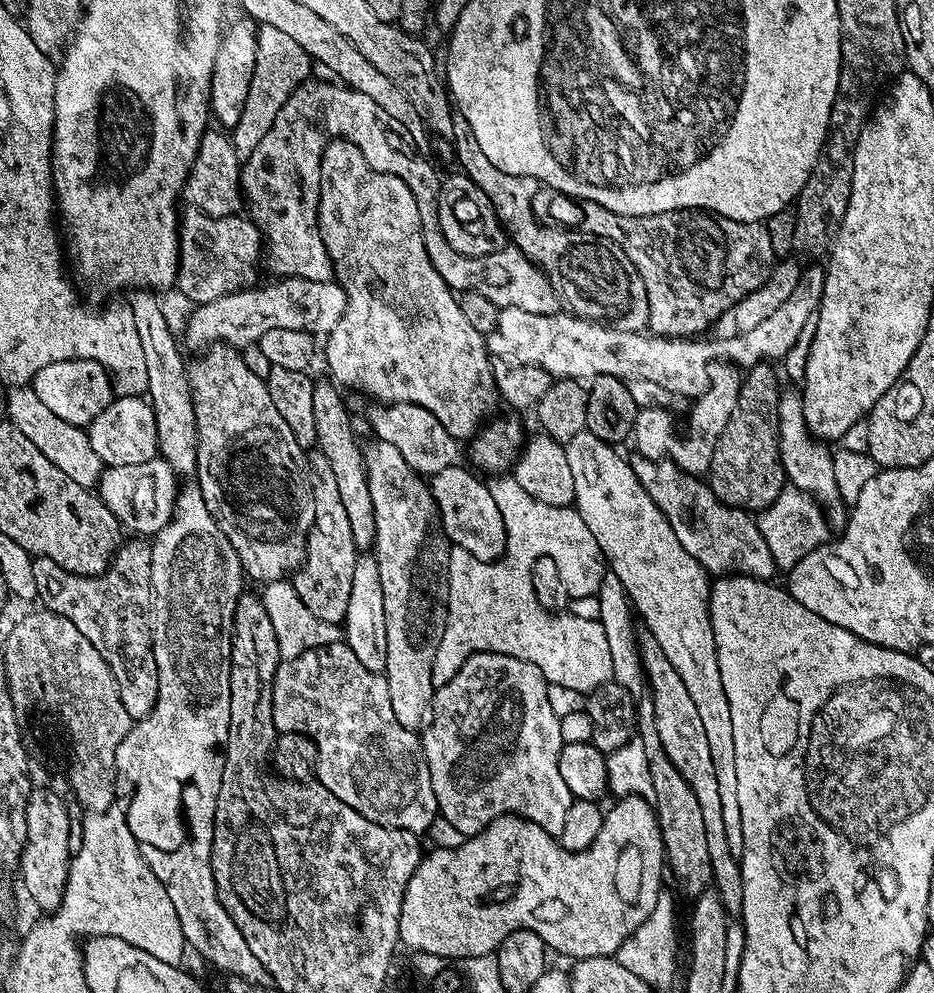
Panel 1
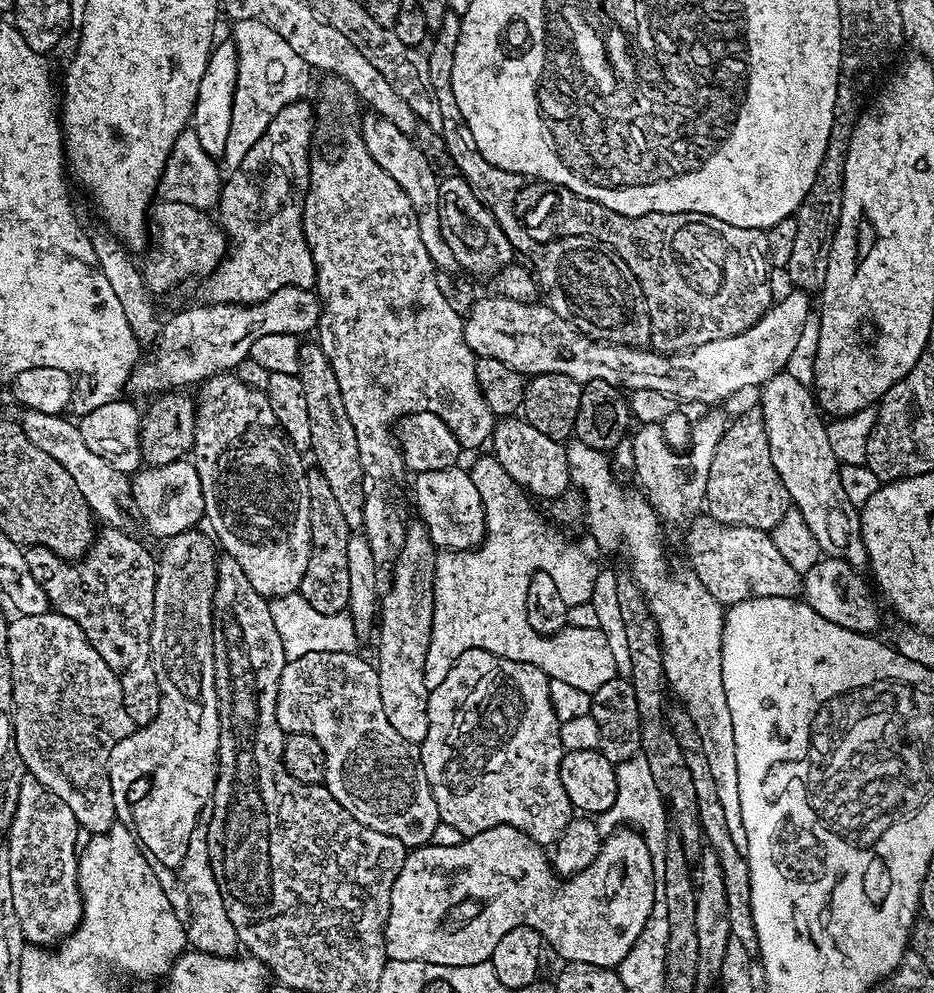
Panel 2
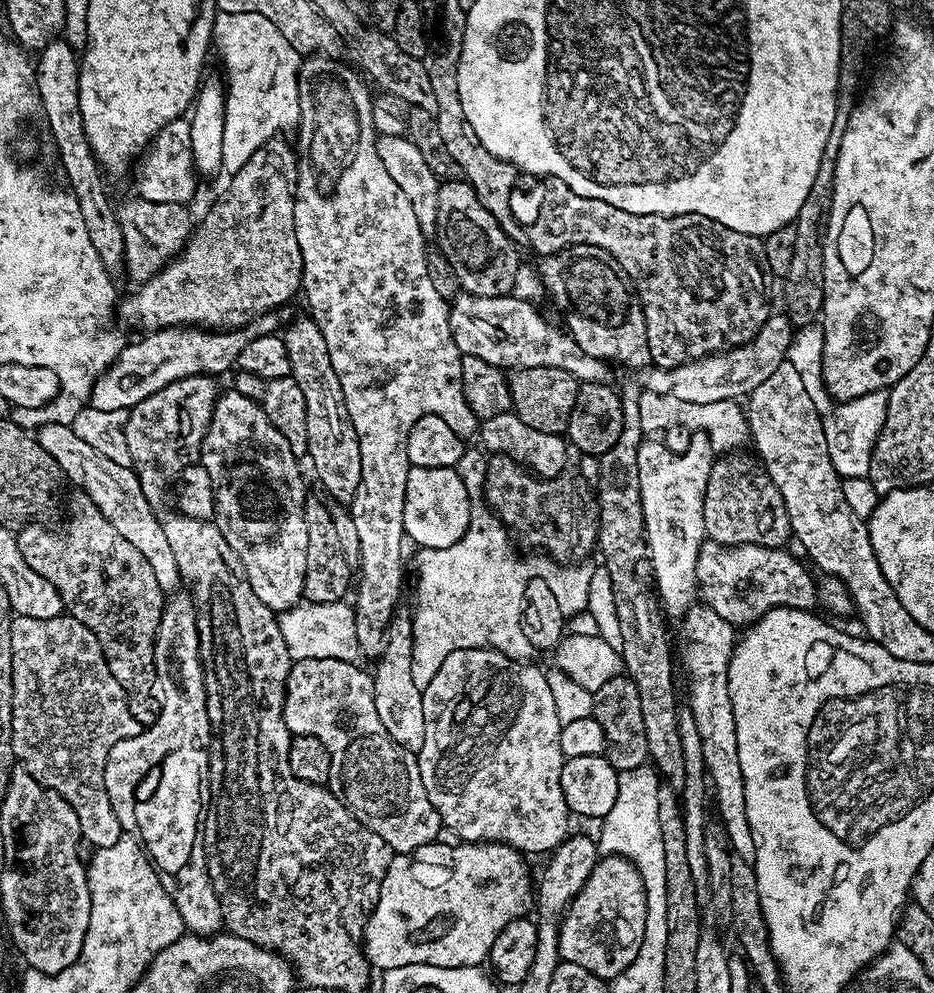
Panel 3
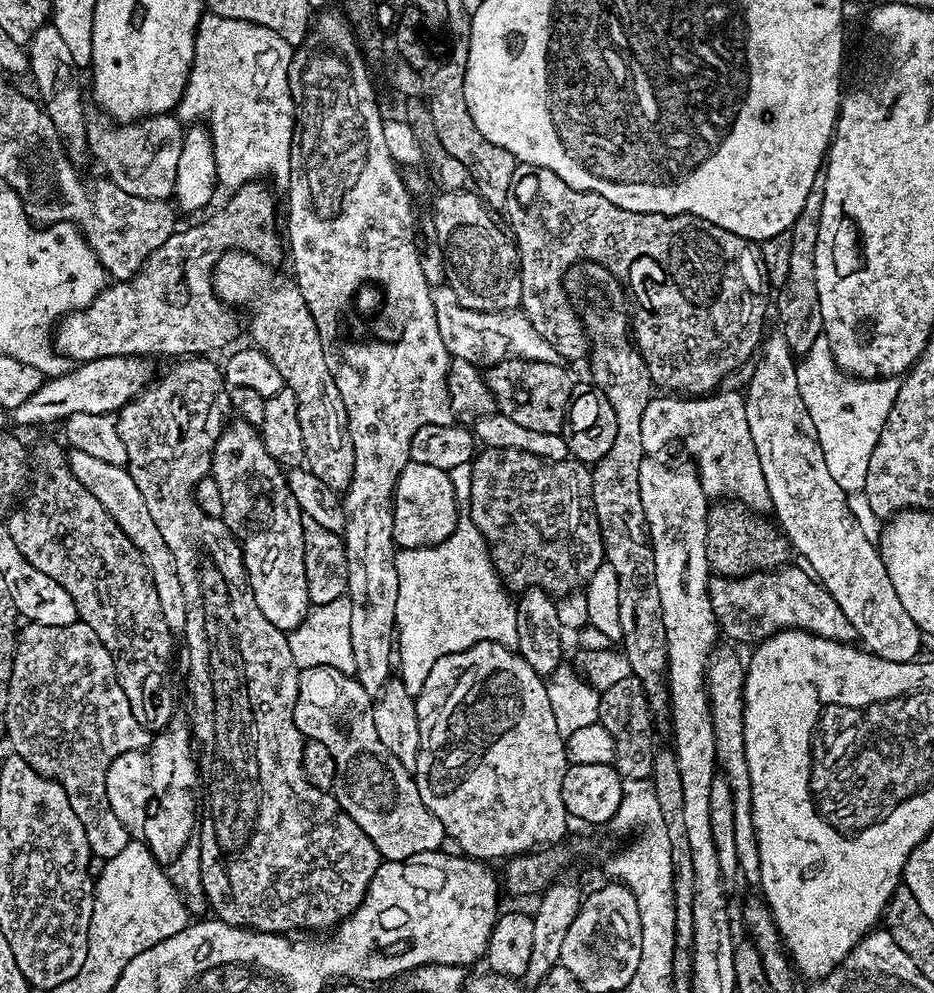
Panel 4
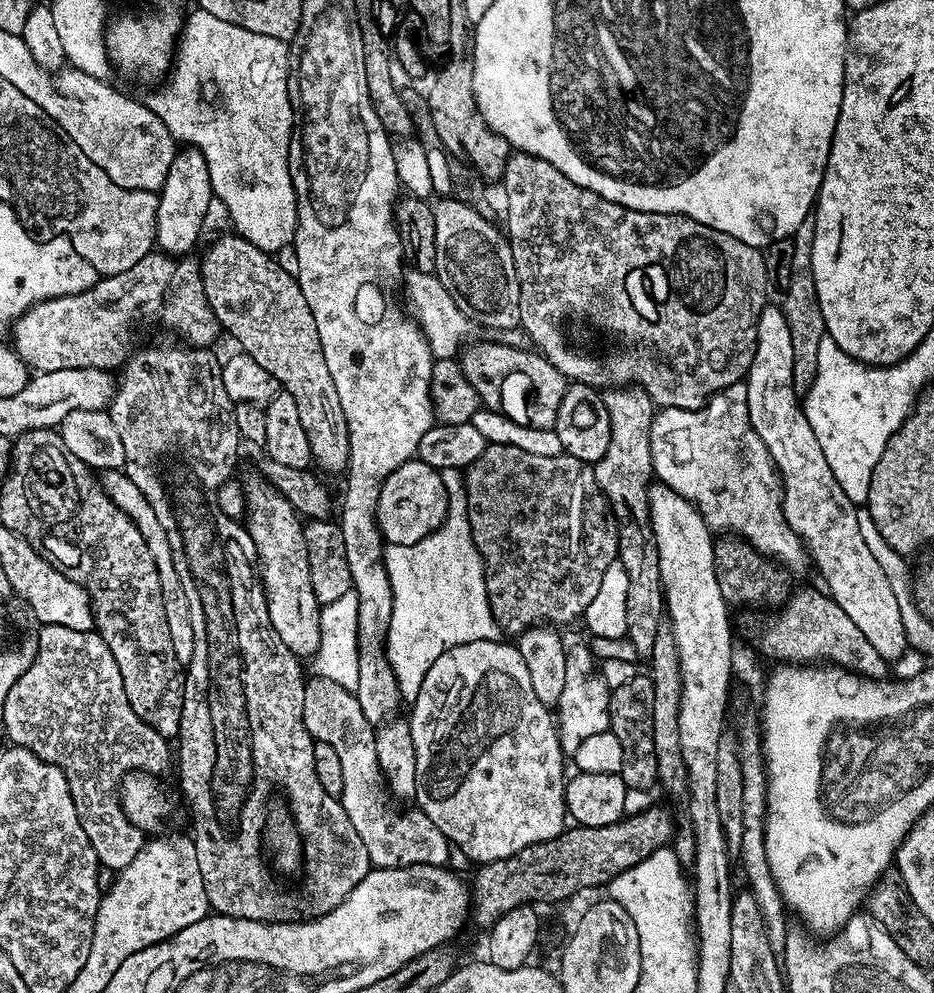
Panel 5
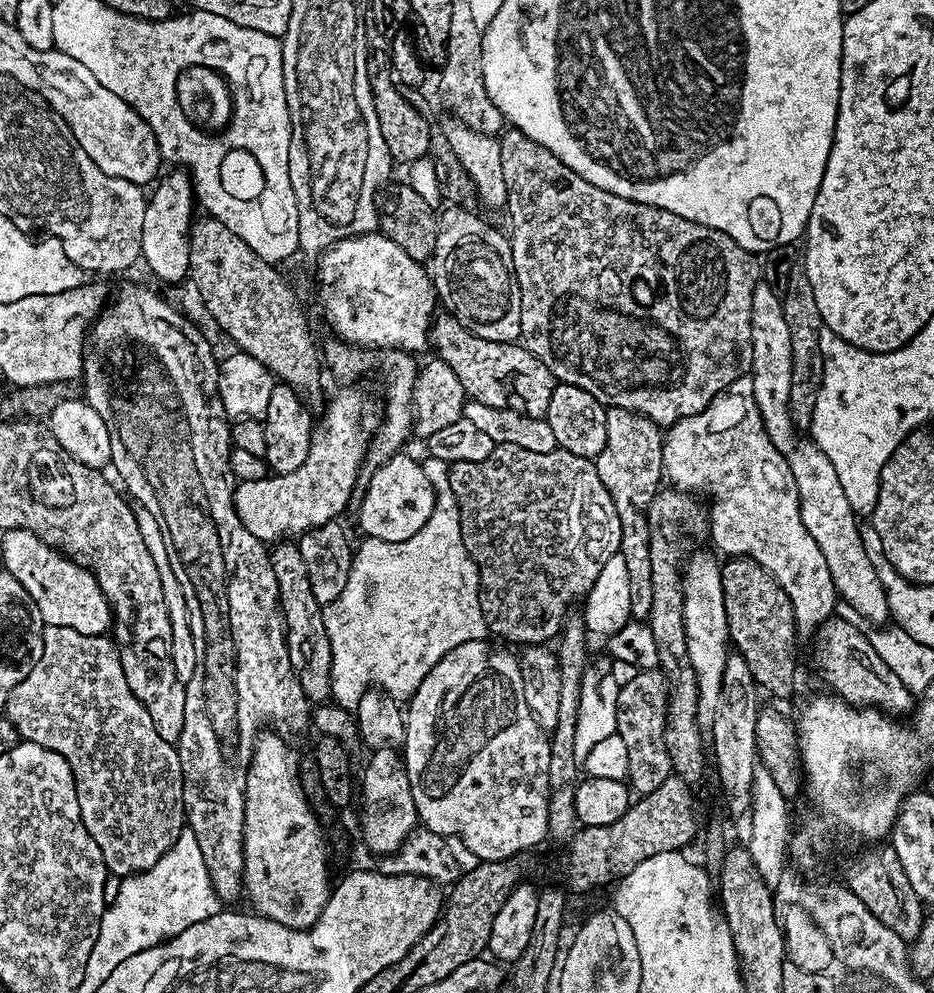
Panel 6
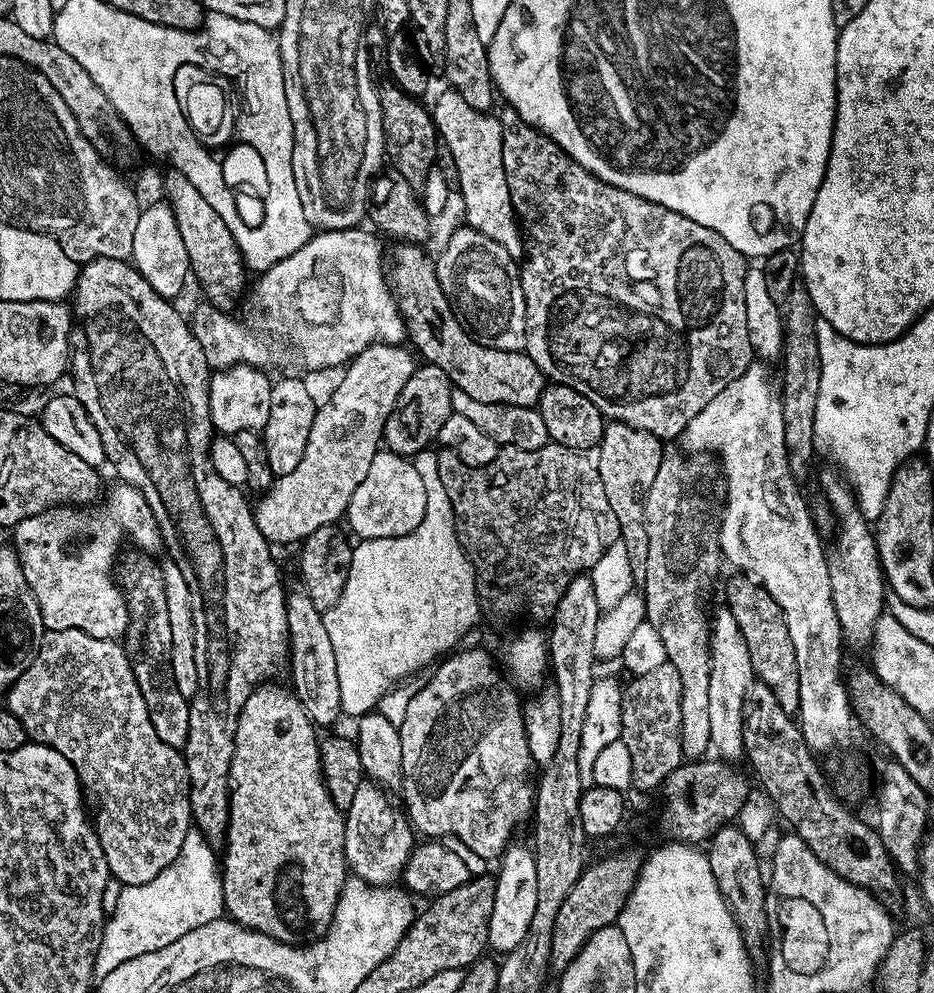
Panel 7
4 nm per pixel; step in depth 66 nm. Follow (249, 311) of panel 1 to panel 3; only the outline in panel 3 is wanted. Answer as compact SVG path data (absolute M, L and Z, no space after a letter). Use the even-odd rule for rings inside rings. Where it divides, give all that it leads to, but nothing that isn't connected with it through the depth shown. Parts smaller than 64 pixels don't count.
M276 314L259 315L251 321L247 327L235 330L205 330L203 327L170 327L160 331L151 331L149 334L141 335L141 340L136 340L133 344L125 343L121 347L120 353L116 356L116 361L96 379L95 384L90 389L91 407L98 410L122 410L128 412L138 402L150 398L150 394L158 394L170 382L178 382L182 378L190 378L201 374L217 374L224 372L228 367L235 365L240 359L242 350L256 336L266 336L275 333L281 327L280 320Z

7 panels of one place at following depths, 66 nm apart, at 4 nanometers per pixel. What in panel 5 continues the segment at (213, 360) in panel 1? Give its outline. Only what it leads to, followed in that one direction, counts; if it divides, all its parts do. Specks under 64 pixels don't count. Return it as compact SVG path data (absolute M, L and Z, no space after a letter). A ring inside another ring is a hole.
M249 495L246 500L246 527L256 547L254 560L258 565L258 579L264 586L270 622L274 630L278 630L278 638L286 642L296 657L311 657L320 641L322 606L314 598L314 586L310 586L310 558L306 554L304 524L285 496L271 495Z

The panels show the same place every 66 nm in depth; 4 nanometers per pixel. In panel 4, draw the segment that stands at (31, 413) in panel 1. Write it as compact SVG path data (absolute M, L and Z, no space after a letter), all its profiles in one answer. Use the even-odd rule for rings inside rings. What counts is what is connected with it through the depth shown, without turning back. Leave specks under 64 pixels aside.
M75 450L69 451L66 456L68 468L102 502L102 506L122 526L126 538L134 542L136 549L142 554L146 566L152 575L154 590L158 590L158 602L162 605L162 614L166 618L166 626L173 634L183 633L187 622L186 601L181 583L178 582L178 571L174 564L174 556L170 548L166 546L166 541L162 538L161 531L150 518L149 509L146 507L145 499L142 498L141 491L138 490L137 483L134 482L129 474L127 467L119 468L110 462L102 462L102 458L93 458L85 452Z

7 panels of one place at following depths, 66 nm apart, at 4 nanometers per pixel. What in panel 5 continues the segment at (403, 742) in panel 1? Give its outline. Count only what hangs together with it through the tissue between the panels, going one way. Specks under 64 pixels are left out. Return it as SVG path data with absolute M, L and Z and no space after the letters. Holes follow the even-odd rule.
M316 676L304 685L302 714L313 741L321 740L326 742L326 746L334 746L342 761L342 794L338 799L354 830L358 830L358 838L366 842L372 868L405 868L415 864L445 867L449 863L450 845L442 830L438 830L438 826L434 826L422 811L413 810L399 816L388 805L390 792L378 762L376 728L366 714L362 714L356 693L324 676Z

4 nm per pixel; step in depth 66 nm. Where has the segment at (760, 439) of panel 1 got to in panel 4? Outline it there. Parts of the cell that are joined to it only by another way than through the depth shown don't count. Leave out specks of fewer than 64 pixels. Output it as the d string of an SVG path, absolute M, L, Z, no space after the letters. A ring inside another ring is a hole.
M716 502L708 509L708 563L718 576L746 576L749 572L771 570L789 563L790 545L771 519L763 520L739 502Z

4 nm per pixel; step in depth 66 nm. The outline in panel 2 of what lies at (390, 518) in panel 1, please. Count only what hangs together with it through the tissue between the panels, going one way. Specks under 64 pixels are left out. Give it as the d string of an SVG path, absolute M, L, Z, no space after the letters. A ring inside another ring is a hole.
M409 523L399 556L391 565L392 585L386 588L378 604L378 636L380 632L380 661L375 661L374 667L378 674L380 693L382 694L382 710L386 714L390 726L406 738L406 742L417 746L423 744L428 729L428 693L430 689L424 681L424 666L426 654L430 648L432 619L434 618L434 594L432 587L436 581L436 561L438 549L433 544L430 534L423 523Z

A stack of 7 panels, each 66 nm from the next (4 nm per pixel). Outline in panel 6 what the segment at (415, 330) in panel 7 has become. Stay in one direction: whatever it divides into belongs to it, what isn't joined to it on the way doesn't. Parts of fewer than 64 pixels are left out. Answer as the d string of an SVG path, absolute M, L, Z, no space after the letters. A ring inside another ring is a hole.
M451 314L437 315L431 324L430 344L436 347L435 355L454 370L458 382L462 382L462 390L468 400L477 400L486 406L495 408L513 408L518 414L526 414L530 418L547 417L550 410L550 394L554 394L558 383L554 373L533 354L523 343L490 342L486 338L478 338L470 330L461 326Z

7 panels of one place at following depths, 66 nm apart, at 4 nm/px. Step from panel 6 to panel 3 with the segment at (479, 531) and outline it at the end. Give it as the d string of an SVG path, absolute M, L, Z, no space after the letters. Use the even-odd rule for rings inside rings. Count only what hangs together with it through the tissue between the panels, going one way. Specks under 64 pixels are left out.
M492 454L488 456L483 499L504 527L513 533L516 531L521 542L529 544L529 549L539 550L560 564L579 564L589 559L588 555L594 552L598 544L598 500L589 481L579 474L568 475L541 478L532 475L527 468L523 468L509 456Z

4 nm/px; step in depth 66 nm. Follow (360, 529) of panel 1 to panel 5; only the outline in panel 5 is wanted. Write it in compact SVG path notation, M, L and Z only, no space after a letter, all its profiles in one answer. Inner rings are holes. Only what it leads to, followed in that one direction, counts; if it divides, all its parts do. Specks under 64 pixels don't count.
M242 235L220 236L199 257L202 286L205 287L206 298L210 310L217 318L221 329L227 331L240 343L239 347L247 356L252 356L258 366L270 370L277 385L294 398L298 406L298 419L302 422L302 430L306 430L306 438L310 442L313 461L324 468L347 469L350 446L348 445L348 423L342 414L342 402L338 402L338 390L334 390L334 378L330 378L330 370L326 367L324 342L318 338L318 326L314 322L314 314L306 302L306 294L302 294L295 275L288 272L269 253L254 246Z

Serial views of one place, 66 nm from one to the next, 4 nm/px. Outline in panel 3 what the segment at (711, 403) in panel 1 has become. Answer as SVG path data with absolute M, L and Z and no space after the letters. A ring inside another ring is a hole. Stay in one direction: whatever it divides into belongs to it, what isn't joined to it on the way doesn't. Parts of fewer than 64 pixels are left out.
M702 430L697 431L693 436L696 437L689 442L688 449L681 456L676 452L671 452L666 445L654 442L658 440L652 438L643 439L638 448L638 486L642 498L644 534L648 541L648 558L652 565L654 587L659 595L661 605L668 610L671 608L687 609L698 596L696 587L698 554L706 539L702 506L706 494L706 482L710 478L710 470L714 463L714 453L712 443Z

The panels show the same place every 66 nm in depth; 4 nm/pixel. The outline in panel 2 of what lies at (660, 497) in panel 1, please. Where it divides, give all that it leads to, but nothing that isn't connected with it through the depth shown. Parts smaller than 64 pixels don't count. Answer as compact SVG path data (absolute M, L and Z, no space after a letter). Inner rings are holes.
M700 514L687 525L687 567L714 594L719 604L731 606L752 596L758 598L793 598L802 592L802 574L786 562L769 533L750 526L719 524L707 514Z

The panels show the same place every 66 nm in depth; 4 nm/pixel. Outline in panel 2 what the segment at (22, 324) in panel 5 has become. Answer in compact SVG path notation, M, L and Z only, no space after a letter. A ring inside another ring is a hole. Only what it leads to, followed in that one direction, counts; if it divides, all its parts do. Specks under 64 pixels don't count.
M301 98L288 104L266 126L262 138L250 146L239 166L229 171L221 185L216 218L229 239L230 249L219 267L205 279L205 296L211 303L257 304L284 288L311 288L316 284L316 263L305 240L304 198L309 186L309 156L312 150L314 108Z

